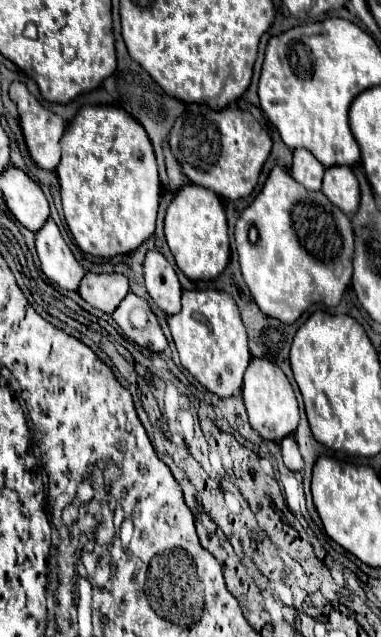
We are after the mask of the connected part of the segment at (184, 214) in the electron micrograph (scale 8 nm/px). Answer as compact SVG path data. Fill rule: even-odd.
M186 183L168 205L164 219L164 233L166 233L166 243L176 259L176 265L188 279L210 281L224 271L230 259L226 213L220 203L220 197L210 189Z

